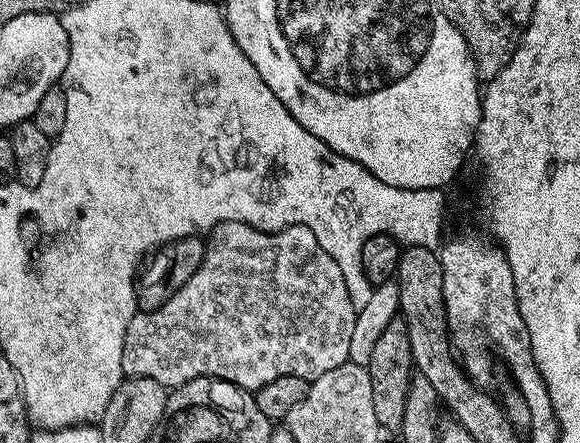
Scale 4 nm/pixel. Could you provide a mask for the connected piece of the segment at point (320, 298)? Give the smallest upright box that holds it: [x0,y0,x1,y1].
[121,222,358,392]

